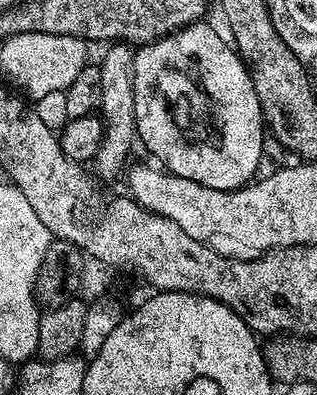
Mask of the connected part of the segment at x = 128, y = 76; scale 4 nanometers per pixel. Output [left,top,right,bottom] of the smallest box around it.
[93,41,137,175]

